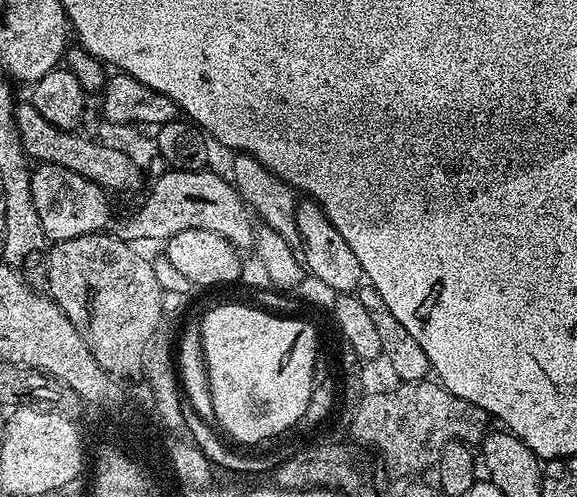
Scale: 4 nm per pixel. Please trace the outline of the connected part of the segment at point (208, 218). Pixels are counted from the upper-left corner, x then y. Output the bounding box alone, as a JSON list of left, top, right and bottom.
[117,169,256,252]

